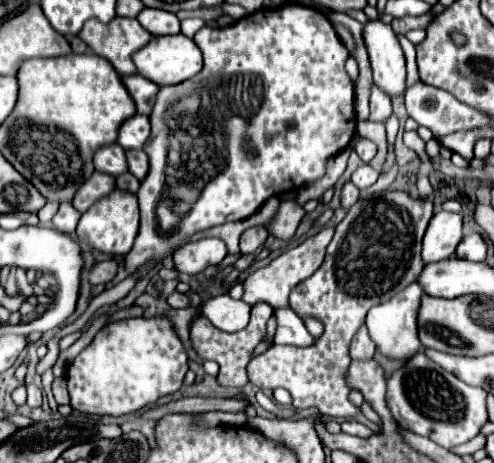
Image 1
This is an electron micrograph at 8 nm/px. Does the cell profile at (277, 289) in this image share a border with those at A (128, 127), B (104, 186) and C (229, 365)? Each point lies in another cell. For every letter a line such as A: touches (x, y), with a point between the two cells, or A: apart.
A: apart
B: apart
C: touches (263, 301)

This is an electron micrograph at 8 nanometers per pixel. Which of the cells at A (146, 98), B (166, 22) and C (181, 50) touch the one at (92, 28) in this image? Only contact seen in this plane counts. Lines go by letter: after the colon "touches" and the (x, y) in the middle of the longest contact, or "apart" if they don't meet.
A: touches (128, 74)
B: touches (143, 27)
C: touches (135, 53)

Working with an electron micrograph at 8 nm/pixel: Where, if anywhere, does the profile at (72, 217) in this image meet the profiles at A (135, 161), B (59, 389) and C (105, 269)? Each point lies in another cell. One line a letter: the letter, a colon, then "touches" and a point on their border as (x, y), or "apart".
A: apart
B: apart
C: apart

